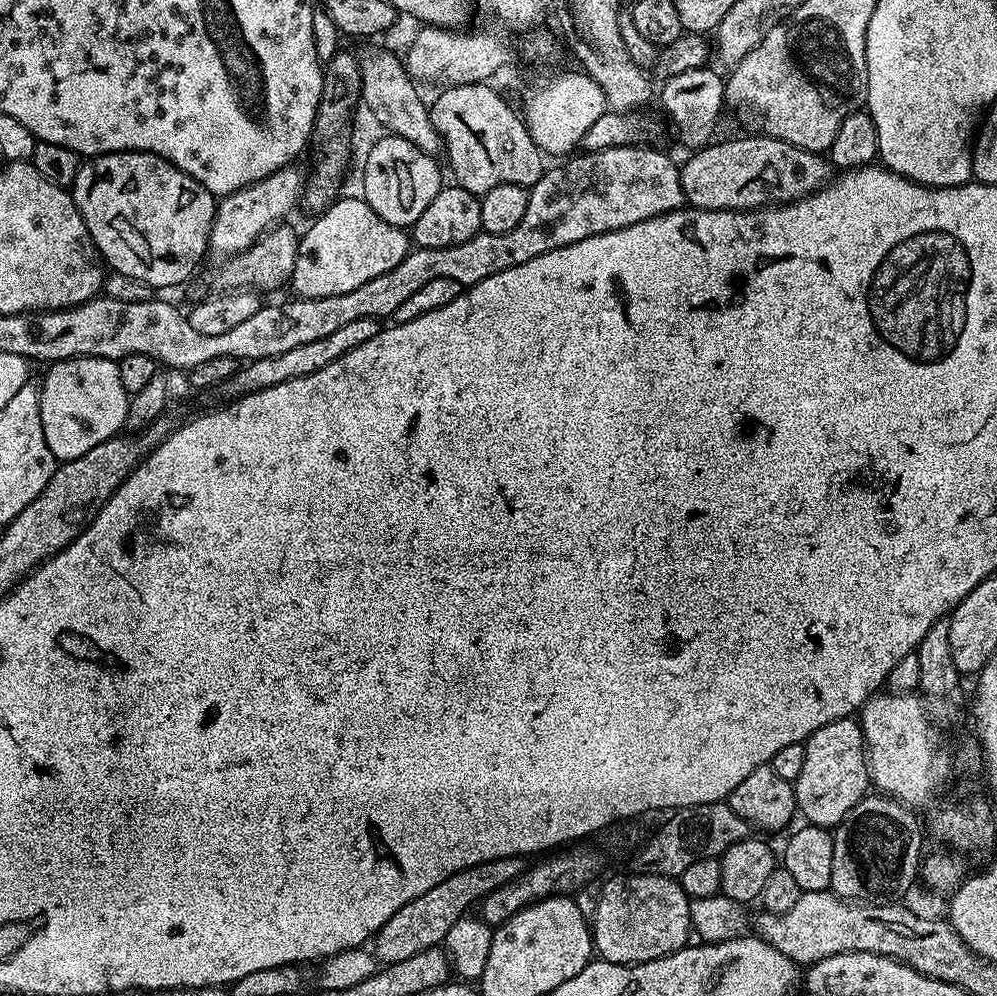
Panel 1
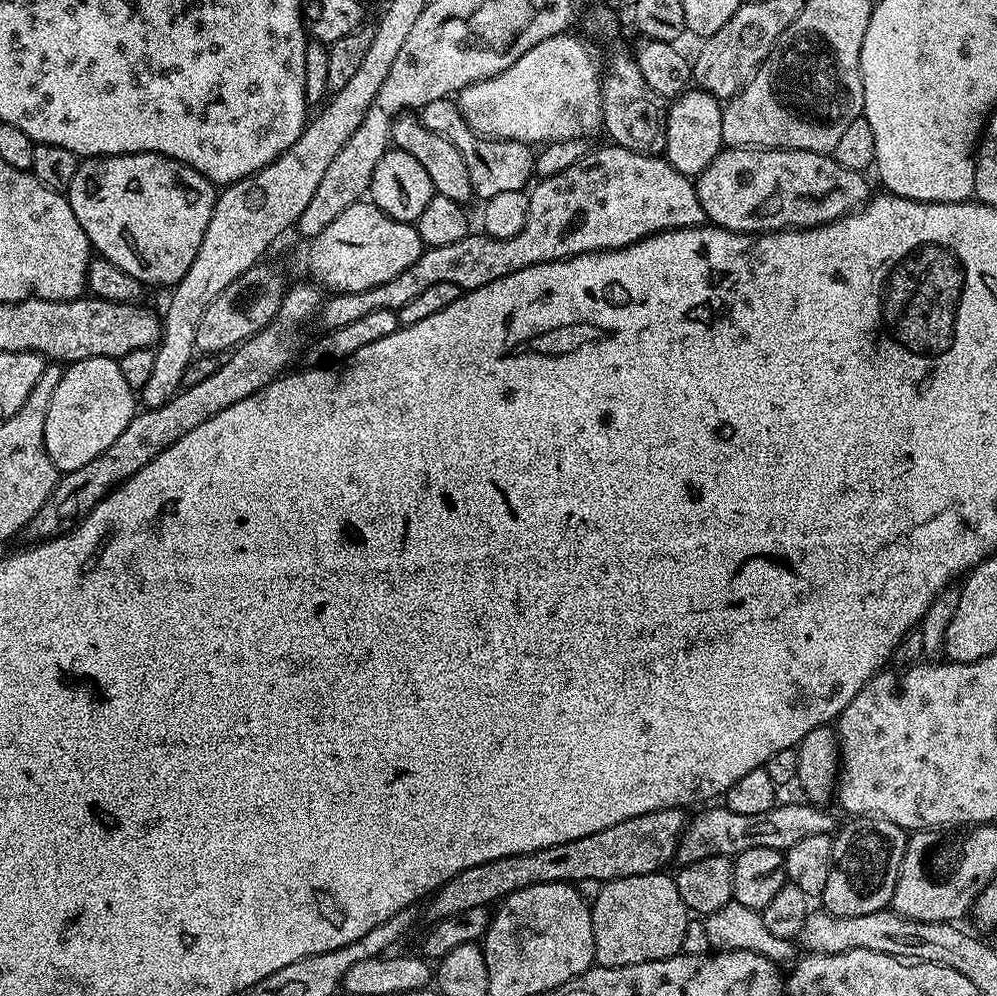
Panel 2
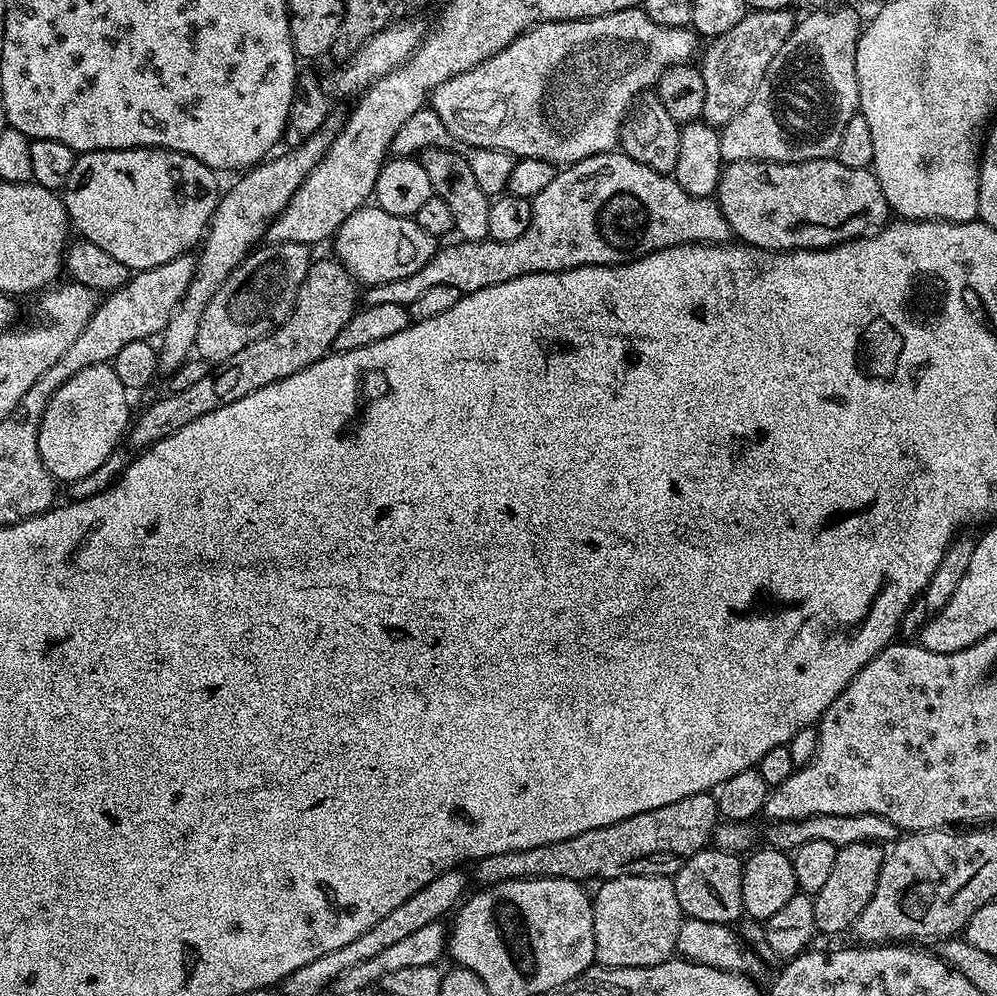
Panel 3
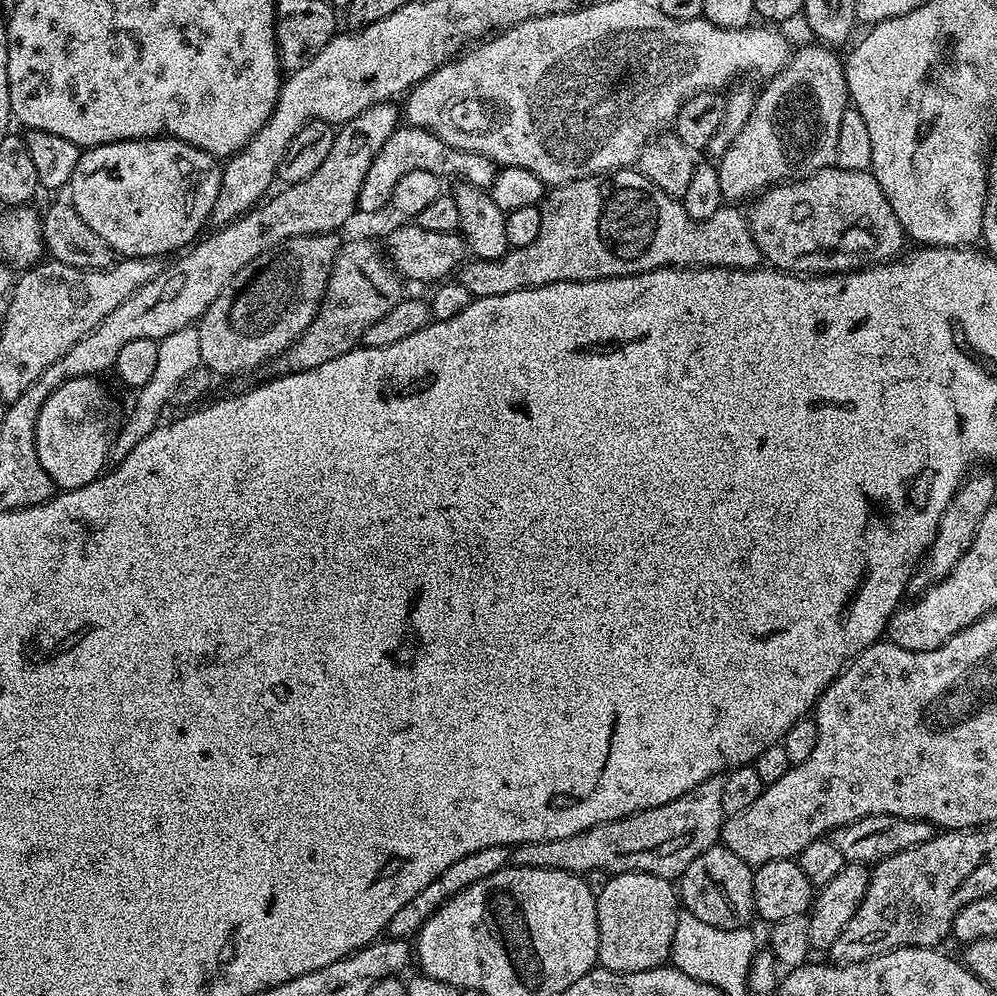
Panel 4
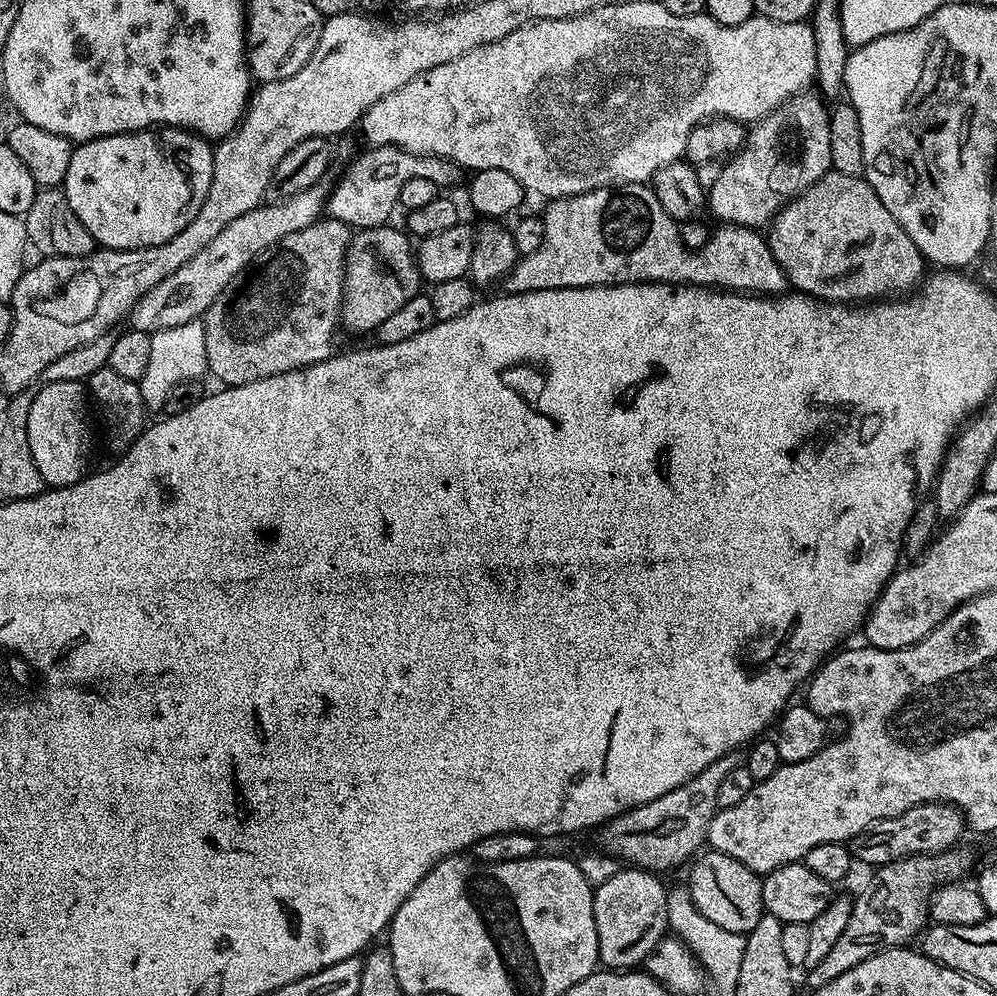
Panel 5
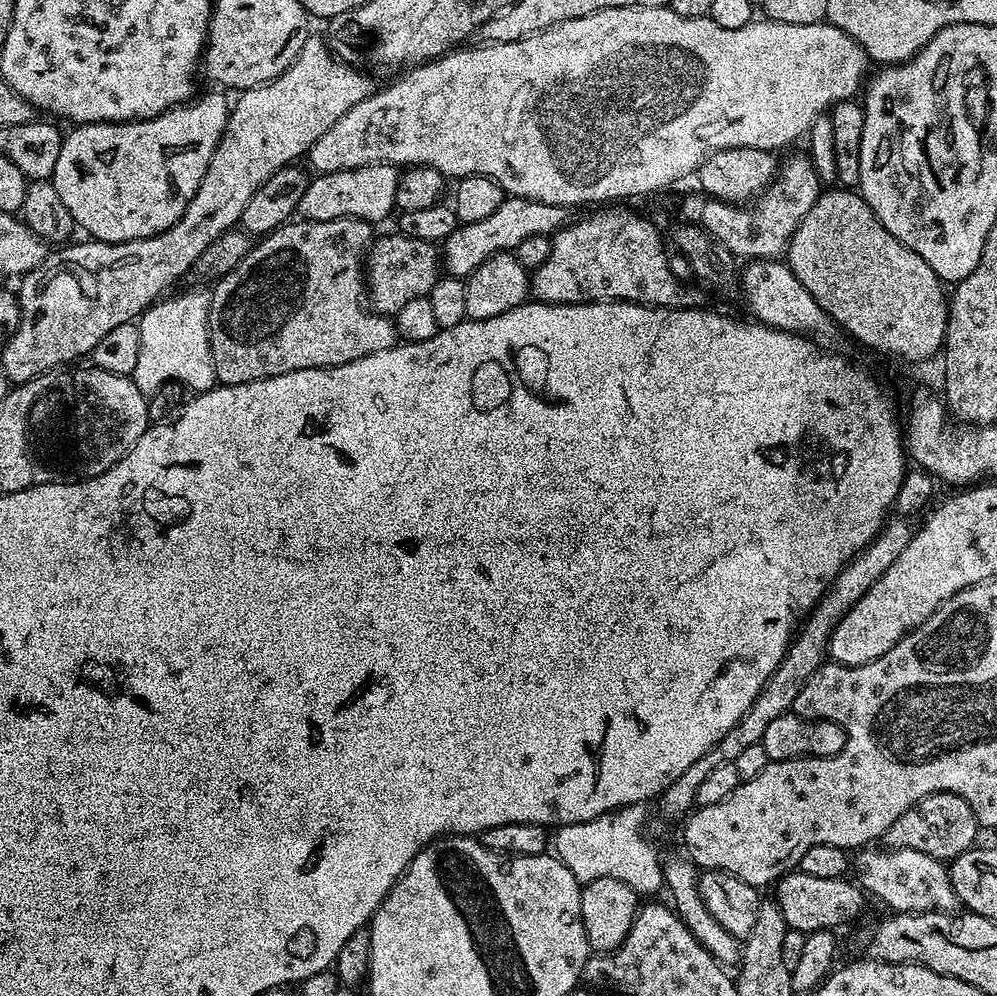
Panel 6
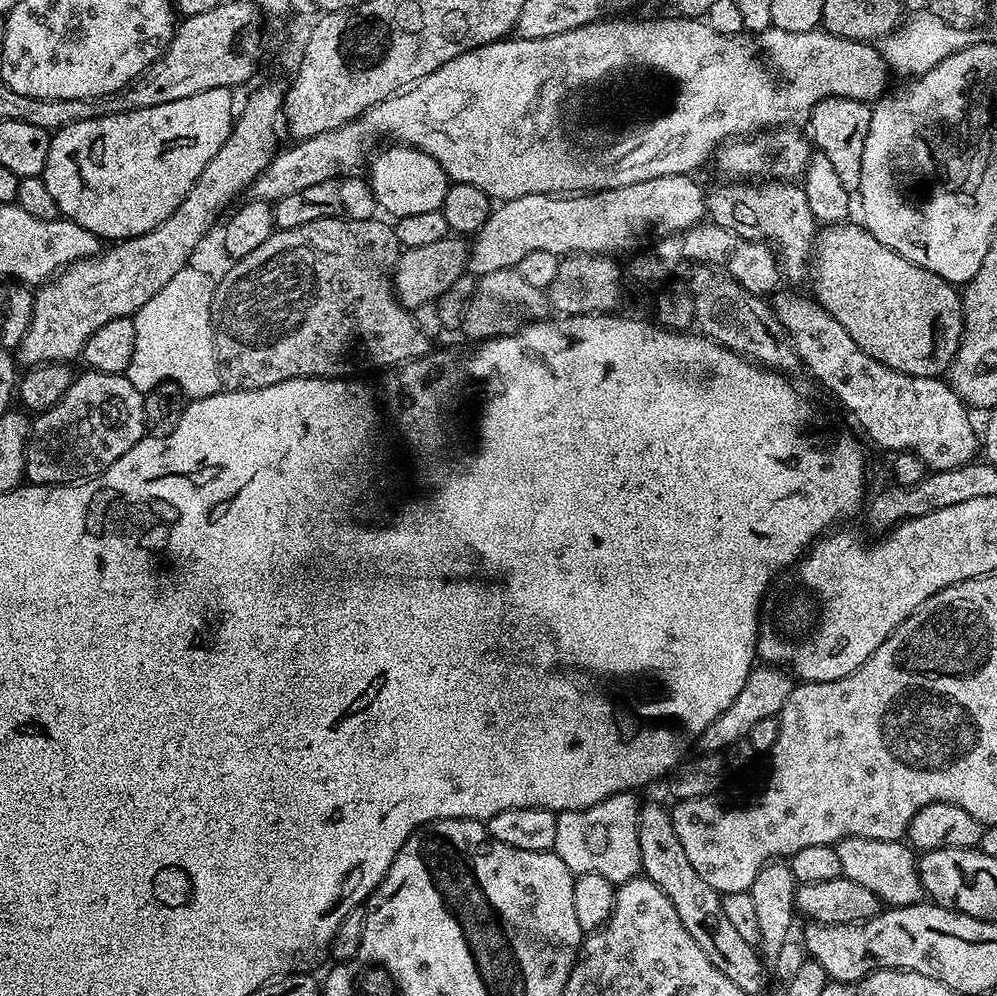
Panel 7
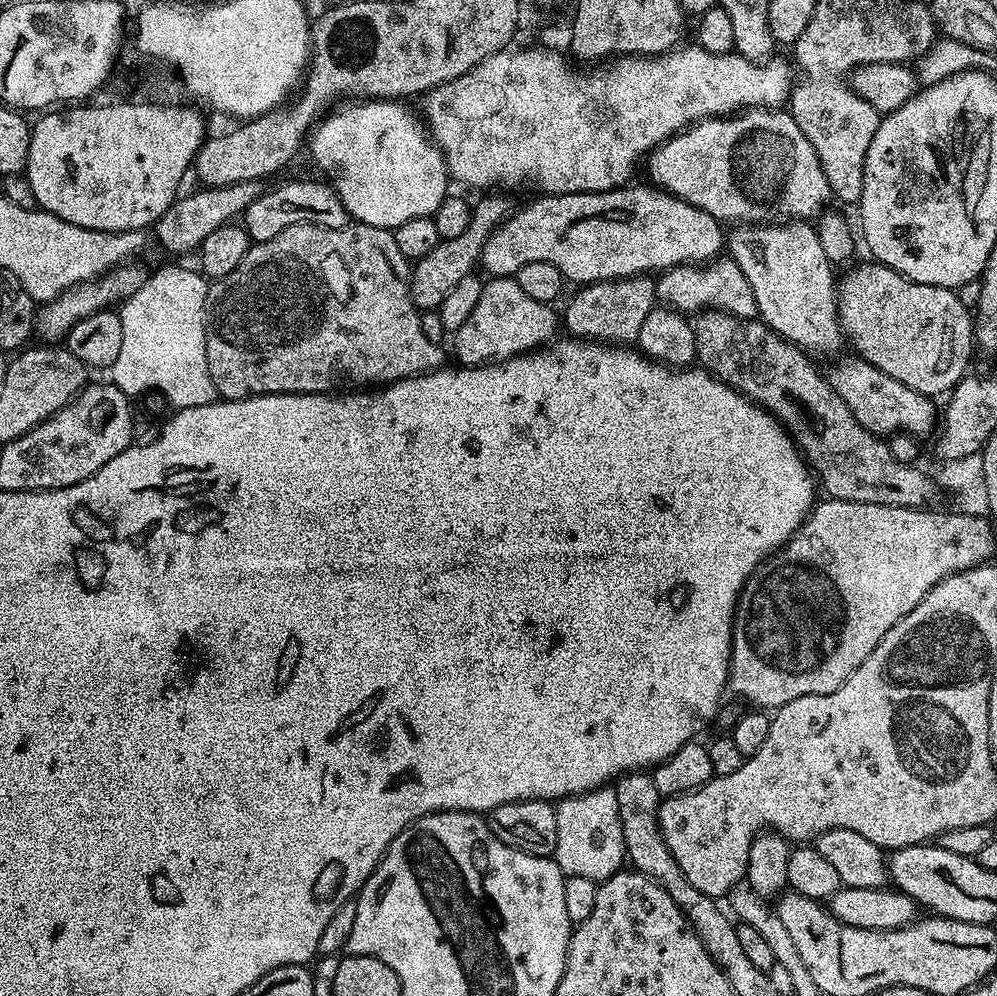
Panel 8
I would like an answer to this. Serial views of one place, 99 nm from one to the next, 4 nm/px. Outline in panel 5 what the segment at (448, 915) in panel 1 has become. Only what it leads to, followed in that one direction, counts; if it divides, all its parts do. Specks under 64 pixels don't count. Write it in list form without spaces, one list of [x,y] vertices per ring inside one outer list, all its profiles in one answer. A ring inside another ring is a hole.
[[[741,751],[728,752],[690,782],[670,790],[670,794],[662,794],[662,798],[654,798],[654,802],[639,804],[607,821],[605,832],[600,836],[603,851],[617,861],[625,860],[625,865],[653,874],[664,874],[667,868],[676,868],[679,864],[687,865],[705,847],[708,827],[718,811],[720,784],[734,769],[741,767],[743,760]]]

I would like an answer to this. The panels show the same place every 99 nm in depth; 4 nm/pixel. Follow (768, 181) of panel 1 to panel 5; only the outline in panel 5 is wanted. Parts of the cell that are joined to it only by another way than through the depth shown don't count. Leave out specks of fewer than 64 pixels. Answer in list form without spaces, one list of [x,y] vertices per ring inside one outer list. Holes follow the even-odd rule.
[[[835,170],[828,171],[818,183],[791,197],[772,217],[766,239],[768,249],[784,271],[787,283],[817,300],[872,302],[889,294],[904,294],[915,289],[926,272],[926,261],[918,246],[910,242],[910,234],[898,226],[894,214],[886,210],[882,198],[878,198],[868,181]]]

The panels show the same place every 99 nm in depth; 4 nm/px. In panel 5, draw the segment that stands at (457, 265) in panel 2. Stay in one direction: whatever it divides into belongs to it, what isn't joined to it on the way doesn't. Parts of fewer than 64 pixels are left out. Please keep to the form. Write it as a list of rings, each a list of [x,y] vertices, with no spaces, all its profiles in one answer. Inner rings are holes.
[[[648,184],[591,188],[577,196],[553,199],[549,204],[552,205],[544,220],[546,238],[542,238],[542,246],[538,246],[534,254],[517,259],[502,281],[505,293],[593,288],[603,284],[699,284],[745,294],[780,294],[785,291],[784,271],[768,249],[767,239],[757,229],[724,222],[716,233],[707,237],[703,248],[689,250],[684,246],[681,225],[662,210],[655,187]]]

